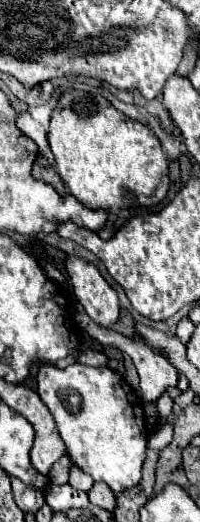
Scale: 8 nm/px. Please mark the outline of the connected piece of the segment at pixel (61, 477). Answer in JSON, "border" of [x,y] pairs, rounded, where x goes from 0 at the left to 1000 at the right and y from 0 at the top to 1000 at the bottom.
{"border":[[[315,872],[315,875],[305,875],[305,879],[255,895],[255,906],[245,906],[255,925],[285,925],[285,929],[335,925],[345,895],[355,895],[355,883],[345,883],[345,875],[335,875],[335,872]]]}

